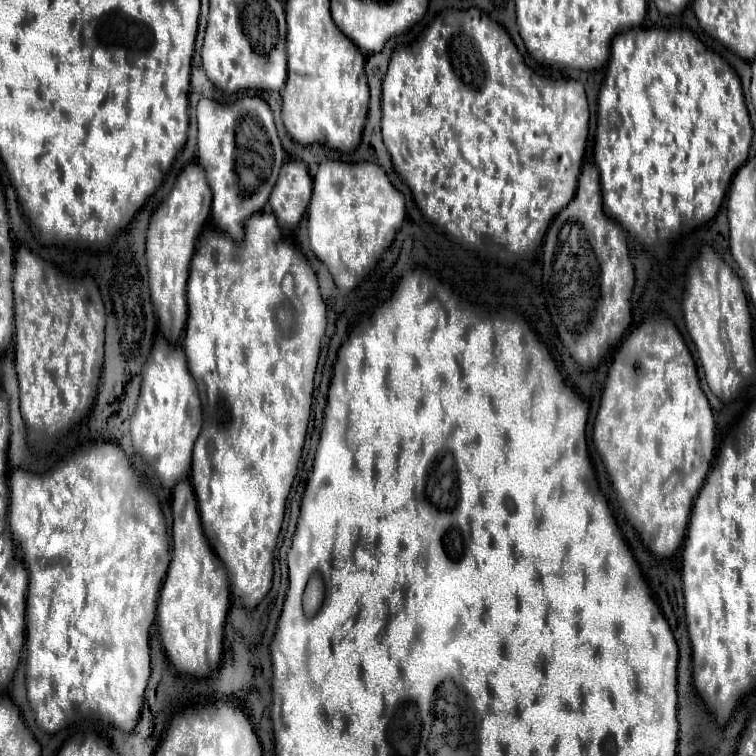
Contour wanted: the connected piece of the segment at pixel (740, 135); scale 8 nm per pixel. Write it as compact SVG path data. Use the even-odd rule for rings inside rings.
M662 27L632 29L626 33L620 33L612 43L612 55L610 55L610 63L608 63L608 71L606 71L606 81L600 89L600 99L598 99L598 113L600 113L600 117L598 117L598 129L596 129L594 159L596 159L598 171L600 171L604 211L610 217L614 217L630 235L634 235L638 243L642 243L646 249L654 251L656 257L664 263L664 255L668 253L670 243L680 235L682 227L704 225L716 217L732 175L748 159L748 151L750 151L750 143L752 143L752 123L750 123L748 109L744 103L740 77L718 53L706 49L704 43L690 29L662 29ZM612 113L618 113L618 117L620 117L618 125L610 123Z

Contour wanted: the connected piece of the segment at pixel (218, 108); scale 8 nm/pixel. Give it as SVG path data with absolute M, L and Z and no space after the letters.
M242 97L230 105L212 99L198 103L198 163L206 169L214 195L212 219L232 239L240 241L248 215L266 207L284 157L272 109L264 99Z

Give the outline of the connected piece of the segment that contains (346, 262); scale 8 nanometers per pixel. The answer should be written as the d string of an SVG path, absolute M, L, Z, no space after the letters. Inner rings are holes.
M324 161L318 165L318 171L313 177L312 199L308 207L308 235L310 247L316 257L328 265L336 287L342 293L352 291L366 273L376 265L384 249L394 239L406 217L404 195L390 183L386 171L370 161L364 163L344 163L344 161Z

